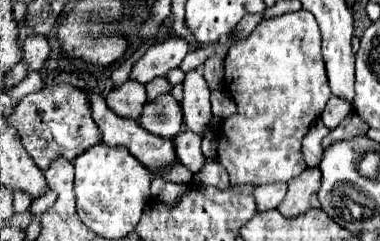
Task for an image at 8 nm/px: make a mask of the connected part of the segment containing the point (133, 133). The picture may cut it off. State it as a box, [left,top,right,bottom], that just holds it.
[86,92,176,168]

